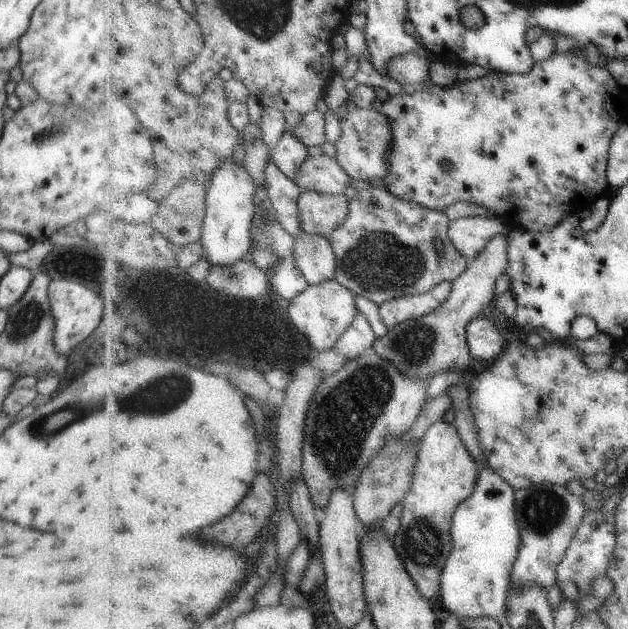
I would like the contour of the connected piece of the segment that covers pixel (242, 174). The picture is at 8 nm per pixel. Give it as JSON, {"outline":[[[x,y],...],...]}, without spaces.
{"outline":[[[233,158],[215,172],[207,196],[207,218],[203,226],[203,239],[200,241],[205,248],[208,266],[232,267],[254,250],[253,228],[257,219],[258,191],[249,170],[238,165]]]}

